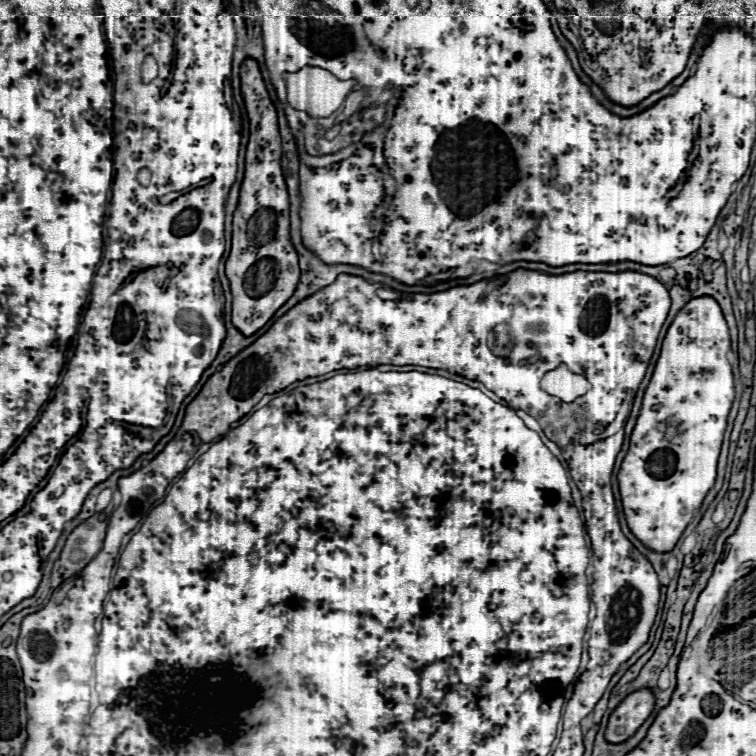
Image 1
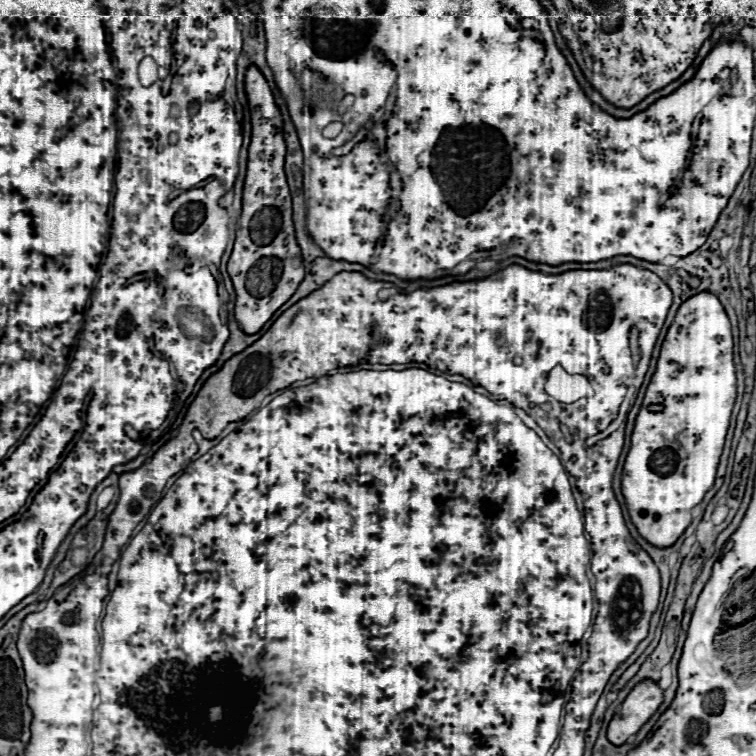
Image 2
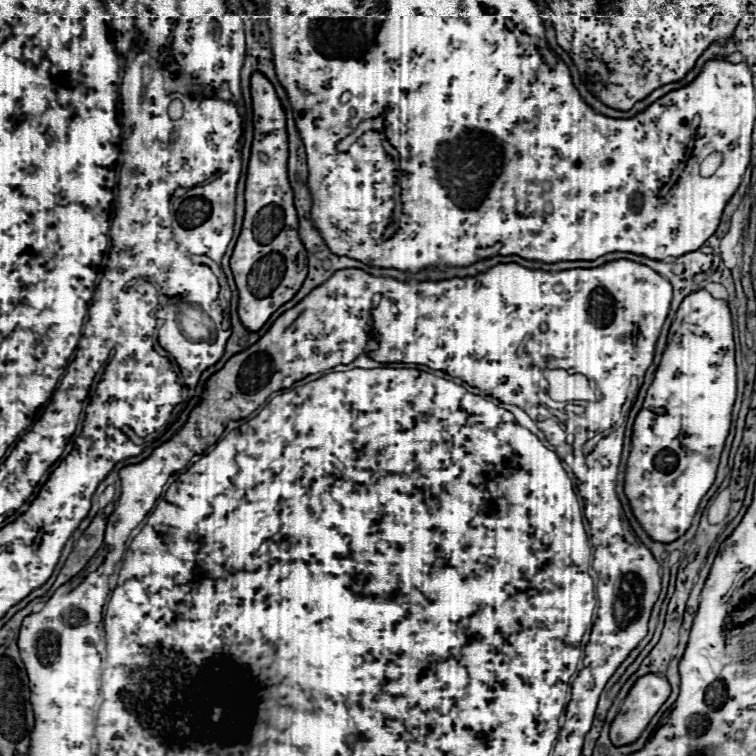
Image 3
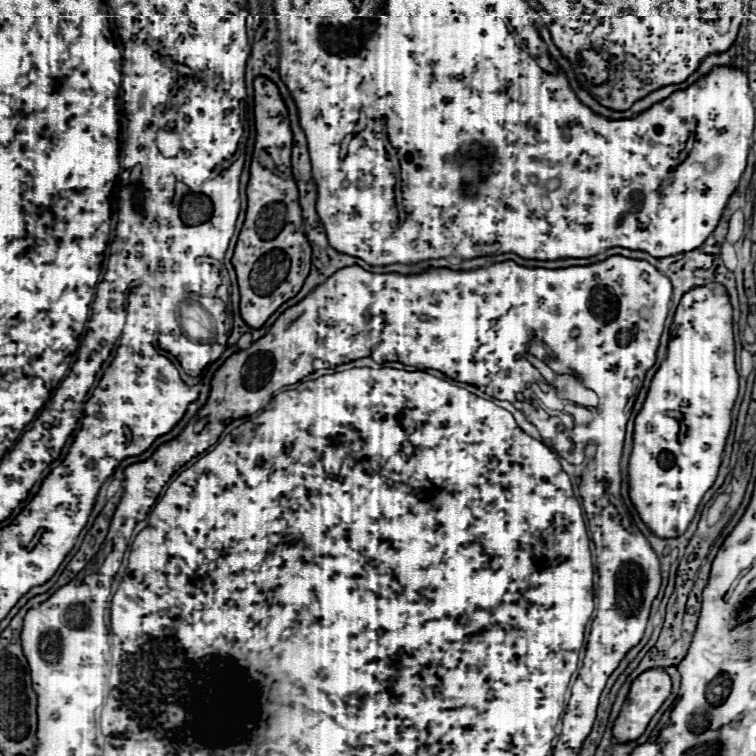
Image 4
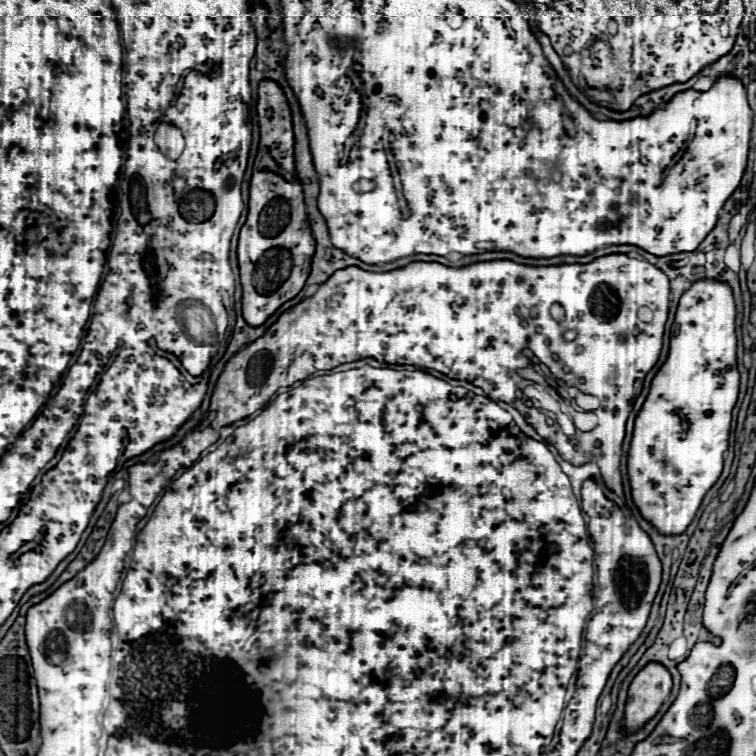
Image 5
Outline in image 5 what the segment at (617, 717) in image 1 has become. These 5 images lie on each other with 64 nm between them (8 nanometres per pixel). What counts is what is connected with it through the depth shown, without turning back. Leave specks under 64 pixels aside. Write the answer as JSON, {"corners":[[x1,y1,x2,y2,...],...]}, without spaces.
{"corners":[[650,662,628,688,628,700,622,718,622,730,626,734,638,732,648,720,656,716,664,700,670,696,672,676,670,672,656,662]]}

